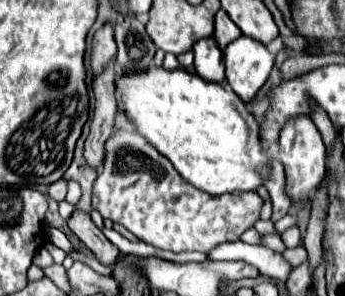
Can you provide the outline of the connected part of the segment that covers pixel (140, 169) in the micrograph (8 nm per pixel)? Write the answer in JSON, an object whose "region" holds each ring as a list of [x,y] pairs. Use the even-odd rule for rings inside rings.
{"region":[[[115,131],[107,143],[105,143],[105,161],[103,169],[99,171],[95,183],[93,183],[93,199],[91,207],[101,213],[103,219],[111,219],[113,223],[123,225],[127,231],[131,231],[139,241],[145,241],[147,245],[153,245],[157,249],[167,251],[201,251],[209,253],[213,247],[237,241],[239,235],[253,227],[253,223],[259,219],[259,207],[263,199],[253,193],[223,193],[221,197],[213,197],[193,185],[189,185],[163,157],[153,145],[149,145],[145,139],[141,139],[139,133],[133,131]]]}

